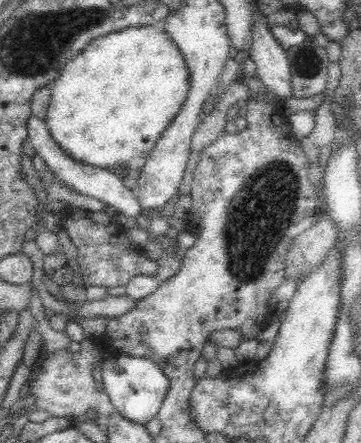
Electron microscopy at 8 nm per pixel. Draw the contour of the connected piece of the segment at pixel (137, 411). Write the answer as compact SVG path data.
M123 354L109 356L102 359L101 377L112 406L123 417L133 423L147 425L155 415L158 415L162 401L167 395L169 381L156 363L144 357Z

